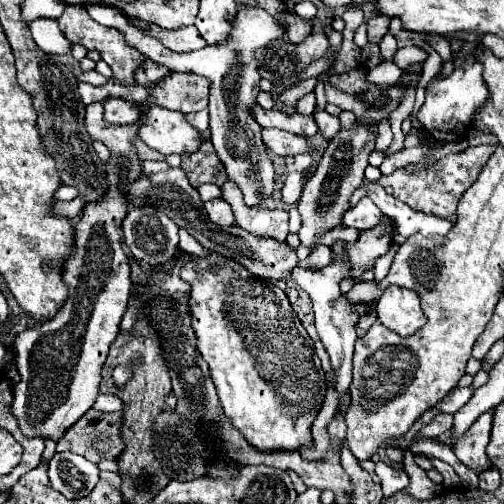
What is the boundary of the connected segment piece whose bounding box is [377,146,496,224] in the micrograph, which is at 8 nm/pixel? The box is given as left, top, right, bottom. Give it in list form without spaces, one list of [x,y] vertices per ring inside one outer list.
[[[474,146],[474,148],[468,148],[468,150],[460,152],[460,154],[448,154],[448,156],[440,158],[432,168],[422,170],[422,172],[408,174],[404,168],[400,168],[394,174],[388,176],[382,175],[377,180],[377,184],[383,188],[392,188],[394,198],[402,200],[410,208],[414,208],[418,212],[442,216],[442,218],[446,218],[446,220],[450,220],[454,224],[456,222],[456,206],[458,206],[458,200],[474,184],[474,180],[478,178],[482,166],[492,156],[494,148],[496,146]]]

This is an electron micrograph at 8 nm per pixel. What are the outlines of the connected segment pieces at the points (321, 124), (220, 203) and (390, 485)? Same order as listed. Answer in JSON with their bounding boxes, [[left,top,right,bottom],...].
[[314,112,340,140],[204,198,236,228],[382,470,408,498]]

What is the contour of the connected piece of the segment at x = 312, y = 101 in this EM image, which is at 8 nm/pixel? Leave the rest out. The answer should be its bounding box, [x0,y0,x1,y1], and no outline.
[296,92,316,114]

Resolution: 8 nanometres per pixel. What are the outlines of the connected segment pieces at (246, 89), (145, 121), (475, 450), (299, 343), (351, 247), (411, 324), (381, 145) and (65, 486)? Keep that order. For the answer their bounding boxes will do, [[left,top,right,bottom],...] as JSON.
[[86,4,284,206],[138,106,200,156],[452,410,494,472],[180,252,326,452],[346,216,394,282],[376,284,426,336],[376,120,392,154],[48,452,100,500]]

